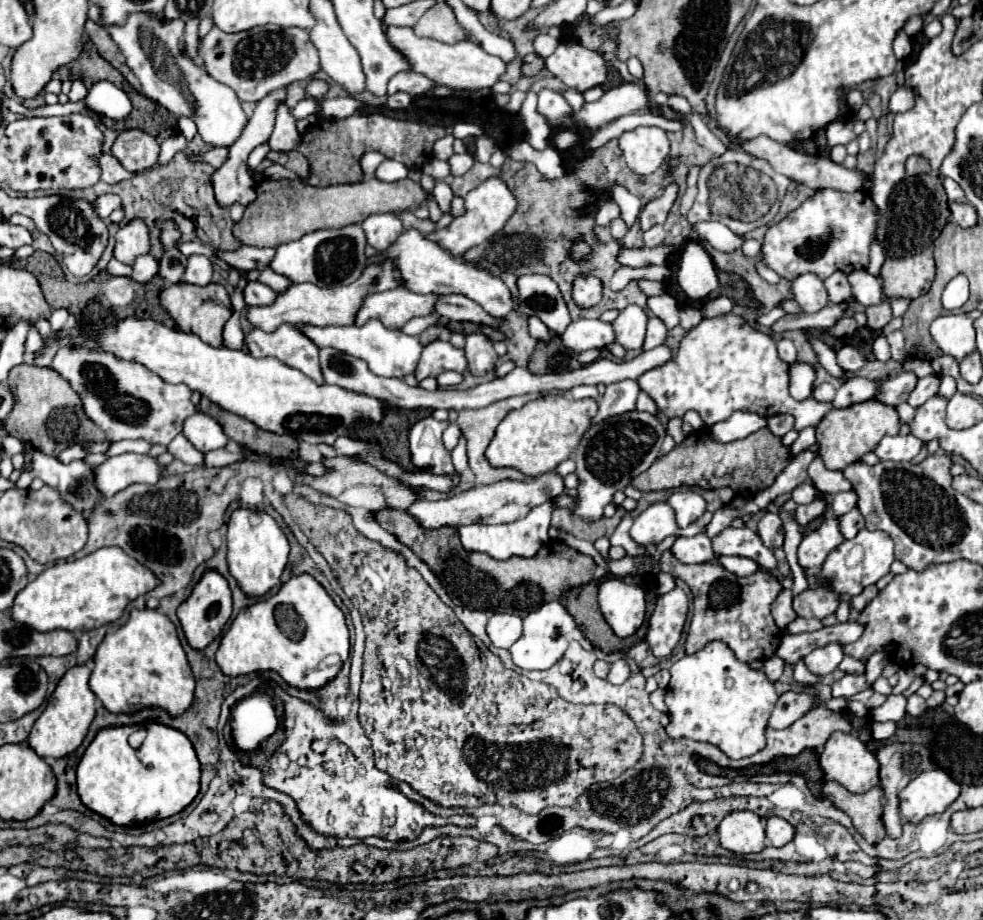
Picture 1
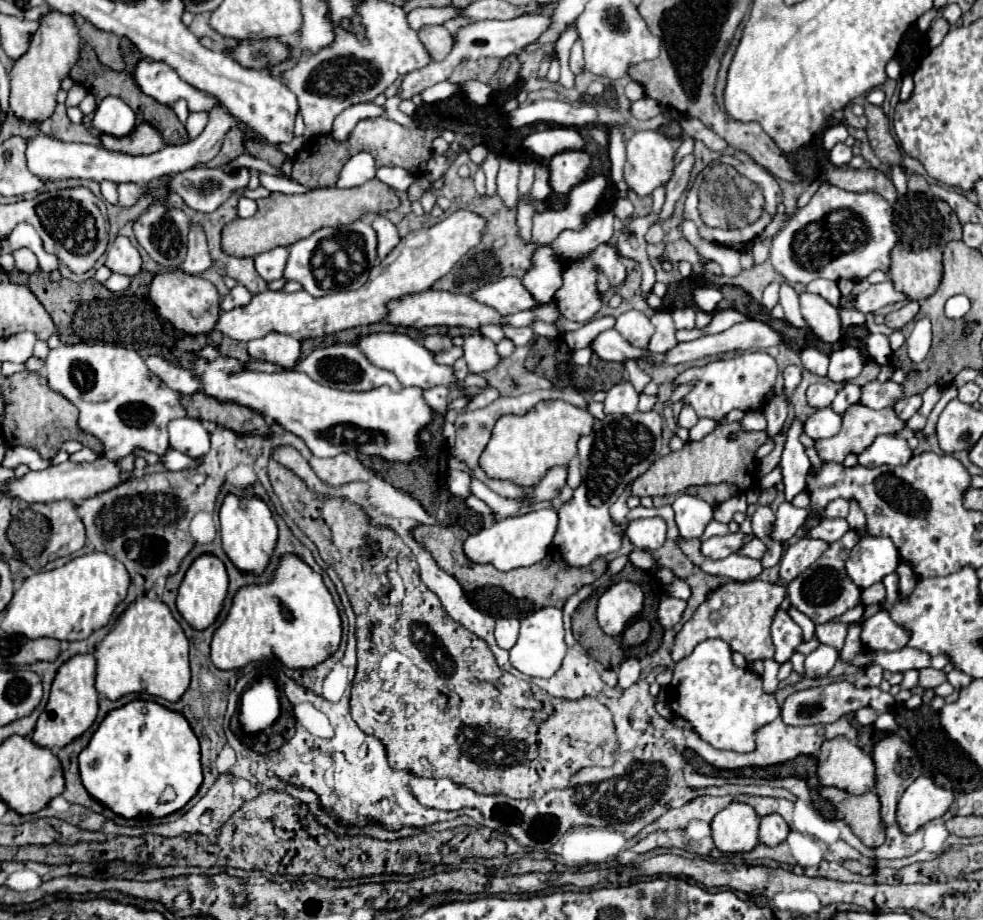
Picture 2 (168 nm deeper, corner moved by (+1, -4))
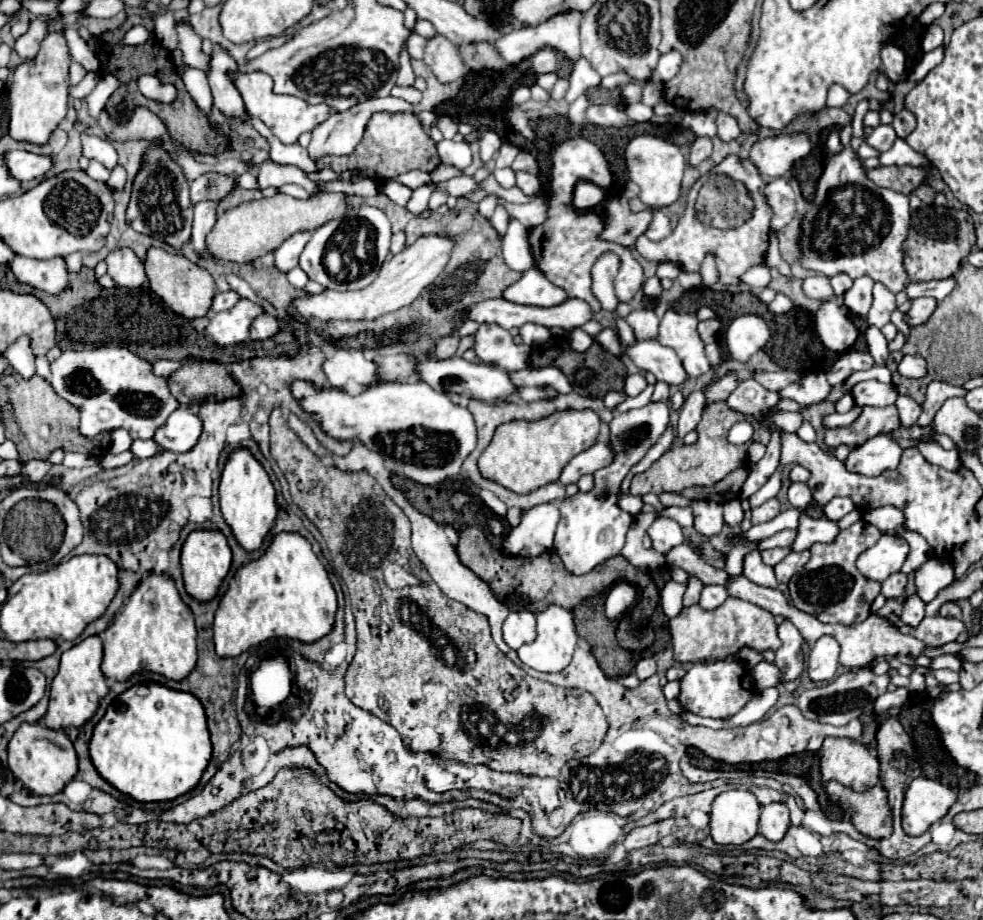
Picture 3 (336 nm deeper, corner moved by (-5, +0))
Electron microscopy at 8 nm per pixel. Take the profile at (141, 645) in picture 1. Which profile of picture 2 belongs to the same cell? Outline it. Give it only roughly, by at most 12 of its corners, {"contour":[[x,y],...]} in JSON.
{"contour":[[137,598],[97,646],[97,692],[177,702],[189,642],[167,604]]}

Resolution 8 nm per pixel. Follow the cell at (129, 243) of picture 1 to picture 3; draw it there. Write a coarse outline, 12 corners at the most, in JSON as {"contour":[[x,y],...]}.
{"contour":[[131,248],[107,256],[107,272],[117,286],[147,286],[145,264]]}

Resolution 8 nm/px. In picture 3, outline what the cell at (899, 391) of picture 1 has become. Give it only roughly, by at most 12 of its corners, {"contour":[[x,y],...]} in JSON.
{"contour":[[859,382],[851,390],[857,406],[889,406],[893,384]]}

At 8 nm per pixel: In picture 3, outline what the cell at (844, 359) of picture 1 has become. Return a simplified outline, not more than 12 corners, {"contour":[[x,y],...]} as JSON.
{"contour":[[843,352],[827,372],[835,386],[857,370],[869,370],[873,358],[869,352]]}

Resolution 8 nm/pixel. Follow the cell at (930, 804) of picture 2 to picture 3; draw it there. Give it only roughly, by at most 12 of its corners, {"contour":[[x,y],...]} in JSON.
{"contour":[[915,778],[905,792],[903,830],[921,836],[955,804],[949,786]]}

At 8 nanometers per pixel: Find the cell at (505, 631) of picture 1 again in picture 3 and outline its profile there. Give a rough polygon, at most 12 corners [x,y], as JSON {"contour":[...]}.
{"contour":[[511,612],[503,640],[513,650],[535,640],[535,614]]}

